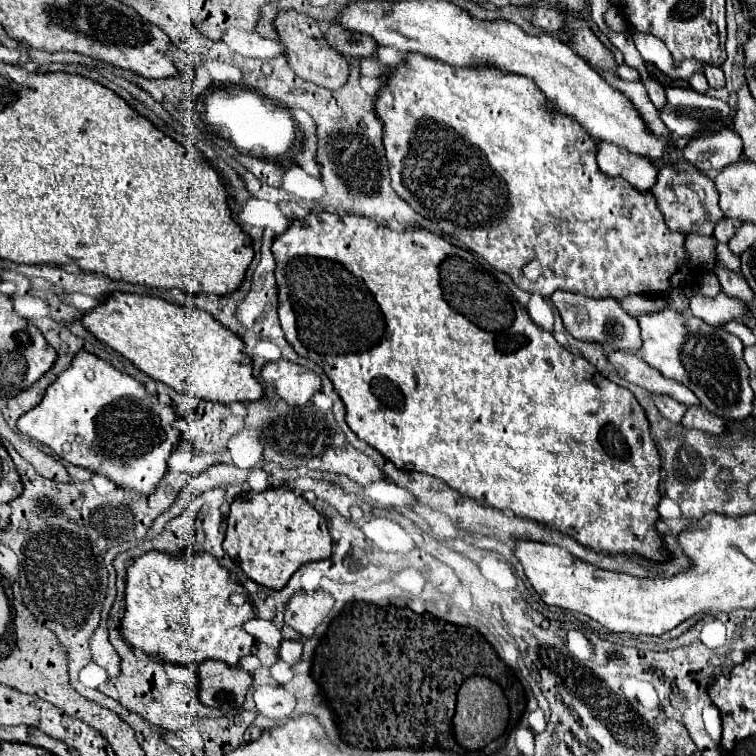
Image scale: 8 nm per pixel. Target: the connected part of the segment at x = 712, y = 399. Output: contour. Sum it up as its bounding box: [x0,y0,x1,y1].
[638,310,754,420]

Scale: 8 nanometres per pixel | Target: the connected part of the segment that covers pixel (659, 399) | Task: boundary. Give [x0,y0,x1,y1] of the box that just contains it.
[654,396,686,424]

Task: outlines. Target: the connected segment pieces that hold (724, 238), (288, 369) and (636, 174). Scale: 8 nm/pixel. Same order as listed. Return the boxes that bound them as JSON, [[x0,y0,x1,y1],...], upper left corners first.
[[714,218,742,243],[262,360,322,406],[598,142,656,190]]

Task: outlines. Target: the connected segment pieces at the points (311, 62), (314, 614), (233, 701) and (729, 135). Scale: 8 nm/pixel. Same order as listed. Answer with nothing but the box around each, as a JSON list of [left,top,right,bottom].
[[274,10,350,90],[286,590,334,638],[198,660,252,714],[682,128,742,172]]

